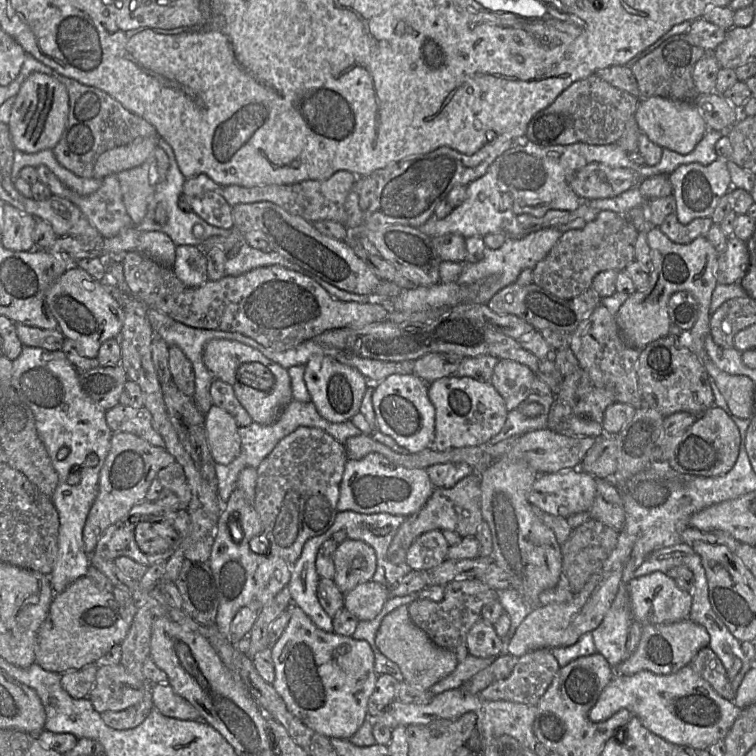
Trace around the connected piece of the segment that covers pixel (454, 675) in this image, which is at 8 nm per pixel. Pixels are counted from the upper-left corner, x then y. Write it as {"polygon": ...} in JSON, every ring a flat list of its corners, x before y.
{"polygon":[[468,654,463,661,457,664,450,675,434,684,429,690,433,695,438,695,450,689,460,688,470,678,492,664,495,658,479,658]]}

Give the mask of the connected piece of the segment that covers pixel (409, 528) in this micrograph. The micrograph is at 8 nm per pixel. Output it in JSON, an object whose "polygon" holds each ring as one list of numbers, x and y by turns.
{"polygon":[[471,473,451,488,435,488,425,505,401,524,388,548,387,557,395,565,405,564,409,547,420,535,431,530,450,530,462,538,474,537,482,522,480,477]]}

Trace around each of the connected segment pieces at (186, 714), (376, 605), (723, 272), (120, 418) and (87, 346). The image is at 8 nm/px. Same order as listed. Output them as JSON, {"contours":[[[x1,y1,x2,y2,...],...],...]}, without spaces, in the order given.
{"contours":[[[154,684,151,688,154,709,161,714,180,720,202,721,199,712,167,684]],[[373,580,344,594,344,607,359,621,374,619,391,597,387,586]],[[733,235,727,236,726,249,718,254,715,277,719,284,740,282,750,265,746,242]],[[118,403,105,413,109,428,115,432,132,433,153,446,165,448,165,442,152,425,152,416,143,406,134,408]],[[78,266,69,268,49,287,46,302,58,322,58,329,65,338,73,340,80,354,87,358,96,358,100,346,108,339,117,338,122,329,124,312,110,289]]]}

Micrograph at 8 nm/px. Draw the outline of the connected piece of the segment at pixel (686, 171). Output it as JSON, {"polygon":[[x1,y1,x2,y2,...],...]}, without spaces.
{"polygon":[[714,160,708,165,689,163,678,166,669,174,672,195,675,199,675,214,681,224,688,224,699,217,710,217,720,198,731,189,731,179,725,160]]}

